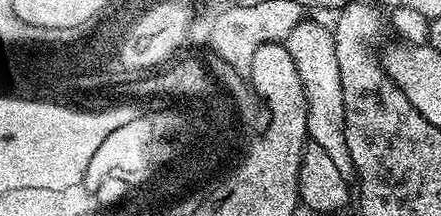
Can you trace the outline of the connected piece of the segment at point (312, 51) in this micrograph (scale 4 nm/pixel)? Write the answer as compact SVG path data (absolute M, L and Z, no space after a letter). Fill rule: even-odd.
M303 20L284 42L292 60L296 64L296 72L304 84L306 93L306 132L310 142L320 144L324 152L336 163L340 176L347 180L355 177L352 156L348 152L348 144L344 140L344 88L340 82L340 64L336 62L336 44L333 33L326 30L318 22Z

